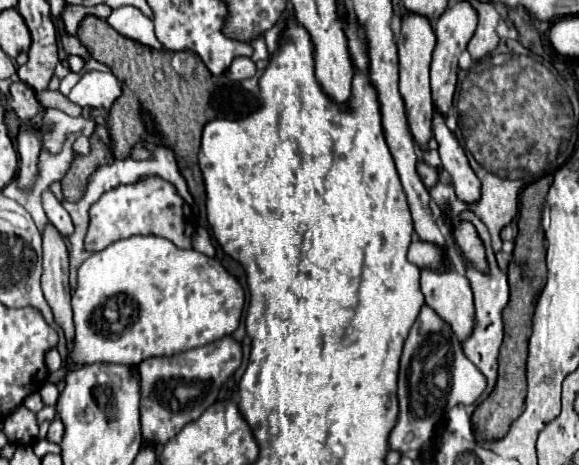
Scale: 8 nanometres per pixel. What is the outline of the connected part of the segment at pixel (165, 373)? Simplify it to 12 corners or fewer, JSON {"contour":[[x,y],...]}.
{"contour":[[228,335],[134,365],[142,445],[164,445],[238,369]]}

